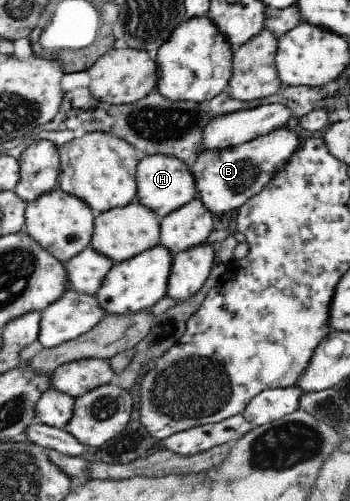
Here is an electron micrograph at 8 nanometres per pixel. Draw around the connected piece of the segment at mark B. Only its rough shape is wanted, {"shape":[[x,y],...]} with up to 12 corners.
{"shape":[[292,124],[200,152],[191,170],[214,215],[263,192],[302,148]]}

